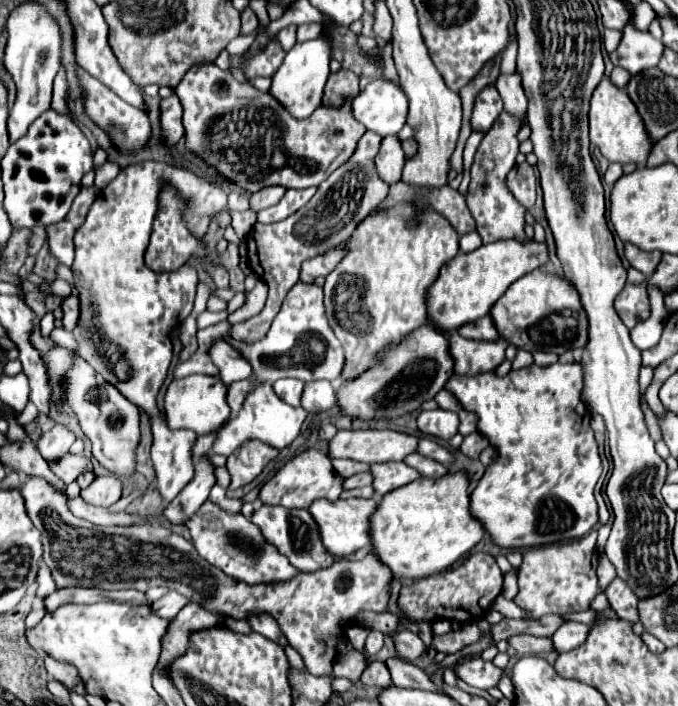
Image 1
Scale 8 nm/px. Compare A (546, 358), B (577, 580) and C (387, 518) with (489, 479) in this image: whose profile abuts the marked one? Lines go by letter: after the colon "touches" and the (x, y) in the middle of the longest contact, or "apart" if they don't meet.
A: touches (545, 365)
B: touches (557, 541)
C: touches (473, 515)

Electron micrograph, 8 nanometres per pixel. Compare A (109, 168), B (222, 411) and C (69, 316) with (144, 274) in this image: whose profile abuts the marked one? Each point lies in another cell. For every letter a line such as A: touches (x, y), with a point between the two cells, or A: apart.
A: touches (111, 179)
B: touches (178, 428)
C: touches (77, 313)

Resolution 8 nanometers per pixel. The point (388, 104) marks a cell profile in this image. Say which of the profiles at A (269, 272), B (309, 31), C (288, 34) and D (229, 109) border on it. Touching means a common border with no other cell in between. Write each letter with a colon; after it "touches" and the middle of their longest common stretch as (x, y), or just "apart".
A: touches (375, 132)
B: apart
C: apart
D: touches (355, 117)

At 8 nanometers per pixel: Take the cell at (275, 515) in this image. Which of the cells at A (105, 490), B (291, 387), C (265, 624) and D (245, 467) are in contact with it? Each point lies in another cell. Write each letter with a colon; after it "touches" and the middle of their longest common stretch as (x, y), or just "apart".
A: apart
B: apart
C: apart
D: apart

